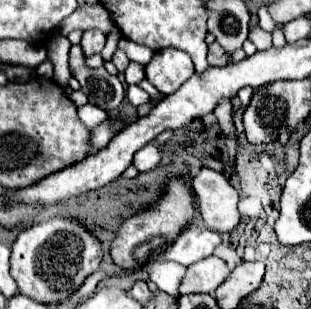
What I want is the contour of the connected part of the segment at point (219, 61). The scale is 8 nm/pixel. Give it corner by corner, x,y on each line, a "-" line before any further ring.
214,41
210,47
208,47
208,63
214,65
214,67
224,67
228,61
226,61
226,51

